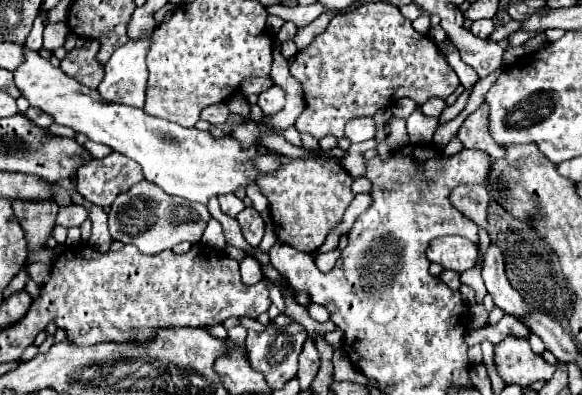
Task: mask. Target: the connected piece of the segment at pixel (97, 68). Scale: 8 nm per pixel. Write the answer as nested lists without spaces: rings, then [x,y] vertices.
[[[85,40],[83,48],[73,48],[71,52],[67,52],[59,68],[77,82],[81,82],[83,86],[97,88],[105,74],[103,64],[97,60],[99,46],[101,46],[99,40]]]

